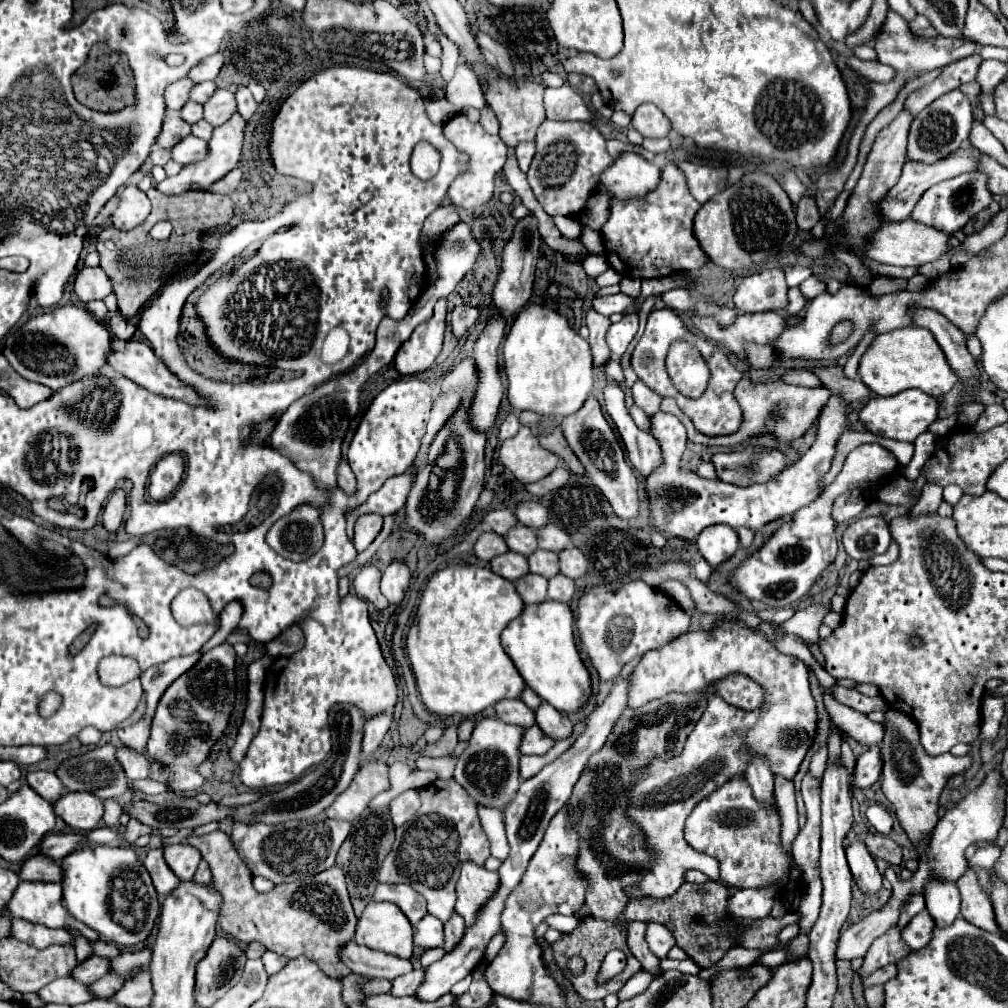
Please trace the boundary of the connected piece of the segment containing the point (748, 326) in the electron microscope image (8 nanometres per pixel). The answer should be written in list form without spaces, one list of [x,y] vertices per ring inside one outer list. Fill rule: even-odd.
[[[776,312],[742,314],[736,318],[736,322],[728,330],[722,330],[714,318],[706,318],[706,316],[692,314],[692,322],[708,340],[714,340],[714,342],[726,346],[728,352],[736,354],[738,358],[746,358],[744,342],[772,346],[774,340],[786,328],[786,320]]]

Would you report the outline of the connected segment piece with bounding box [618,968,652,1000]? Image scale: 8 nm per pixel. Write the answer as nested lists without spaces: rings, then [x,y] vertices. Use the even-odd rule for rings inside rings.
[[[642,968],[642,970],[636,972],[636,974],[624,984],[624,988],[618,992],[620,1000],[622,1000],[622,998],[630,998],[630,996],[634,996],[634,994],[640,994],[640,990],[646,990],[650,980],[652,980],[652,972],[648,972],[648,970]]]

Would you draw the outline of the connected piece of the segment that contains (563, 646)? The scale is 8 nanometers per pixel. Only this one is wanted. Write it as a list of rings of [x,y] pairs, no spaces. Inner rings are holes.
[[[546,600],[526,606],[522,616],[510,622],[502,632],[502,646],[526,684],[550,706],[562,714],[576,712],[592,694],[592,678],[582,662],[574,640],[574,612],[568,604]]]

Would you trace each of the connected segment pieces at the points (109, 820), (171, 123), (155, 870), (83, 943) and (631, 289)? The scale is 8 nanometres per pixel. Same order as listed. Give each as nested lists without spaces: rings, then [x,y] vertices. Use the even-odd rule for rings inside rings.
[[[104,800],[104,824],[110,828],[120,828],[118,816],[122,814],[122,808],[116,800]]]
[[[166,102],[164,130],[160,132],[158,144],[160,144],[162,148],[170,150],[170,148],[174,148],[182,138],[186,138],[186,136],[192,134],[190,128],[192,128],[192,126],[190,126],[186,120],[182,120],[180,110],[178,110],[178,112],[168,110],[168,102]]]
[[[164,848],[150,850],[146,860],[144,860],[144,866],[148,868],[152,882],[156,886],[156,892],[160,896],[168,896],[180,884],[180,880],[176,878],[176,874],[168,868],[168,864],[164,860]]]
[[[72,930],[70,934],[72,934],[72,936],[74,936],[74,940],[76,940],[74,948],[76,948],[76,956],[78,956],[78,962],[82,962],[82,958],[86,958],[86,956],[90,956],[90,954],[92,954],[90,942],[88,942],[88,940],[84,940],[84,936],[82,936],[82,934],[76,934],[74,930]]]
[[[624,276],[620,282],[620,288],[624,294],[630,294],[632,298],[640,298],[640,278],[630,278]]]

